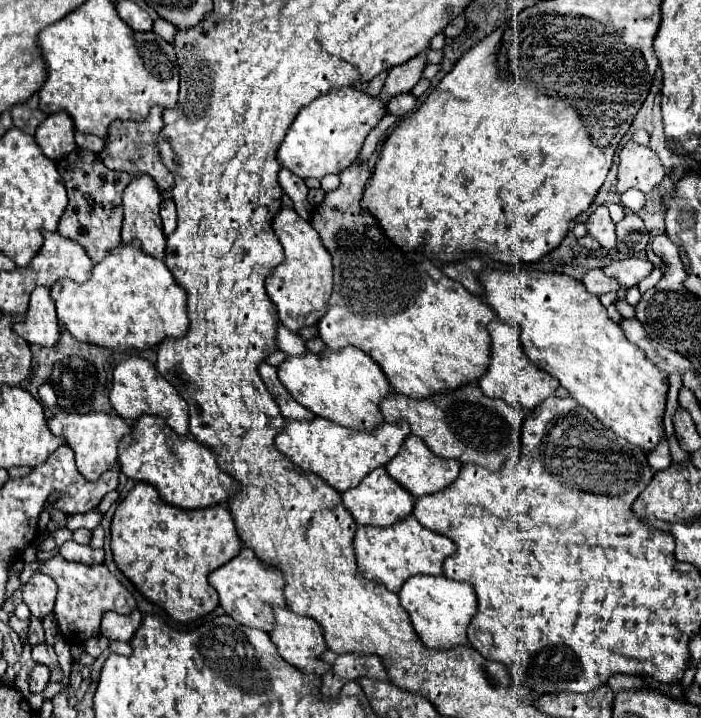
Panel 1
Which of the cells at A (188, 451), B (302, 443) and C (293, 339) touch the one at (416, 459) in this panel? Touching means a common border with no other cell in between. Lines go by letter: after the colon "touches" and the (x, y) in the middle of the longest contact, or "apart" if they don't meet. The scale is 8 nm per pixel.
A: apart
B: touches (398, 451)
C: apart

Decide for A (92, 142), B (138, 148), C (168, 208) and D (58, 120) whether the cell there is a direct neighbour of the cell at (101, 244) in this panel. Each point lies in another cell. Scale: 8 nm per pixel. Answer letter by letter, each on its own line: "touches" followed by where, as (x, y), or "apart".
A: touches (88, 150)
B: touches (111, 168)
C: apart
D: touches (67, 154)

